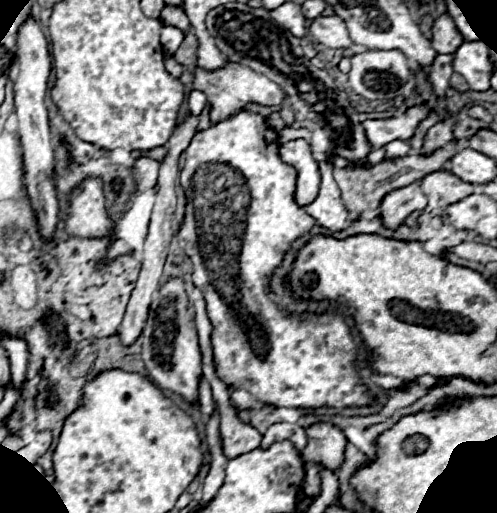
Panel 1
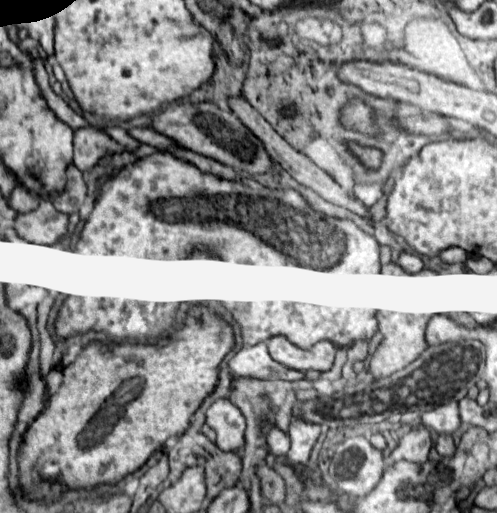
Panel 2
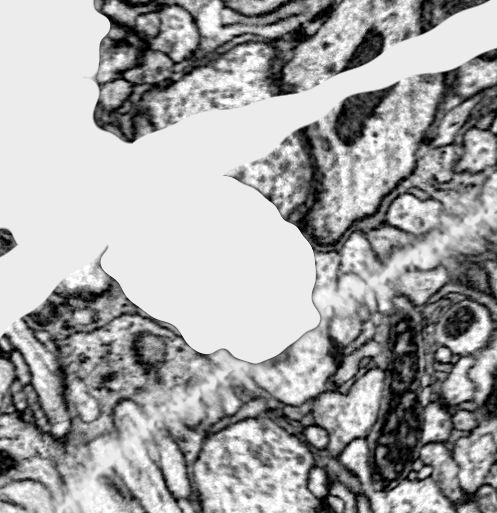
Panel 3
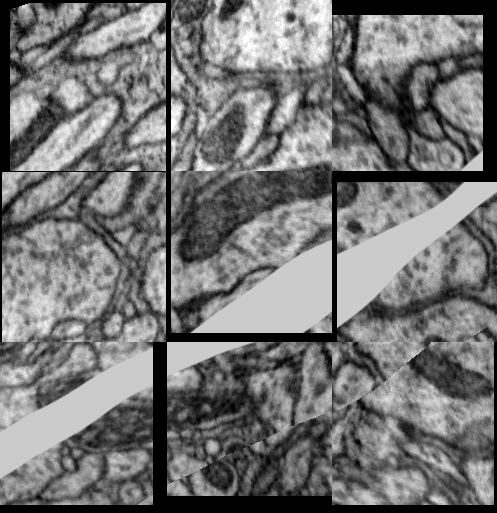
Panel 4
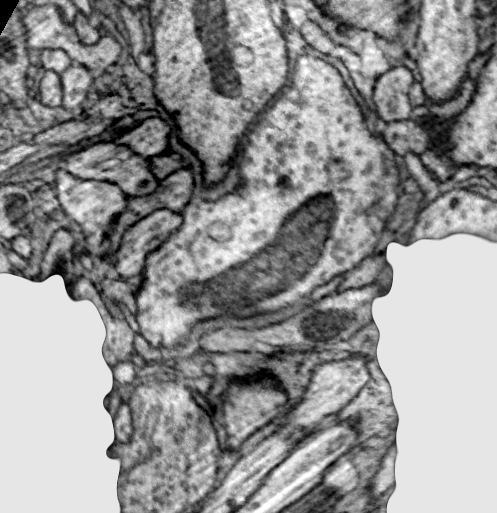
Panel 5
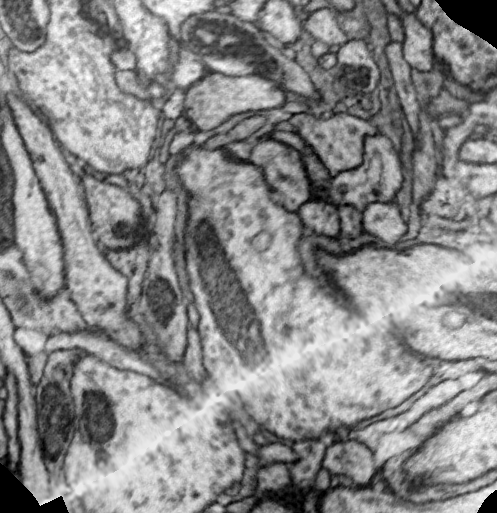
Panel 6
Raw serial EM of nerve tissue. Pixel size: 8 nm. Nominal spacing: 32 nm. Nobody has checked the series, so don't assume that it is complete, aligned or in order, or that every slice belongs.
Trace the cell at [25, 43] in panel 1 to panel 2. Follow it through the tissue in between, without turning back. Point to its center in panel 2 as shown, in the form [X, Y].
[433, 93]

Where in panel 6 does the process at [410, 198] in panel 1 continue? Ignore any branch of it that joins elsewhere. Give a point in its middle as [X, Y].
[384, 222]

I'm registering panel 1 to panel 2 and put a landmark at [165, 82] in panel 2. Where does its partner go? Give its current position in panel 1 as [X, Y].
[144, 400]

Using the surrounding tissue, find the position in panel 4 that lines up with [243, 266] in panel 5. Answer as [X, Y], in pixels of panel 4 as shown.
[251, 212]

